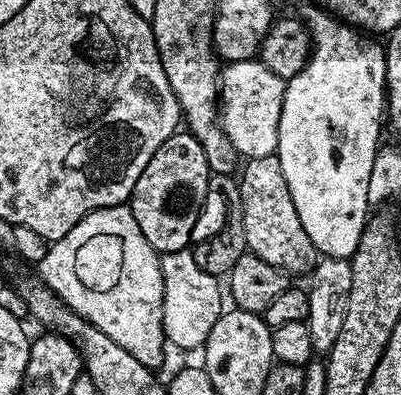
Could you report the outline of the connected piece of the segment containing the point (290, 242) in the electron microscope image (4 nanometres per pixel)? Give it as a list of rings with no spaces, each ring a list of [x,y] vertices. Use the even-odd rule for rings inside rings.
[[[271,153],[247,158],[243,165],[239,170],[238,184],[242,195],[247,252],[258,255],[258,259],[266,259],[266,263],[274,263],[274,267],[281,269],[285,275],[311,274],[318,254],[314,243],[310,243],[310,235],[306,235],[306,227],[302,227],[302,219],[298,219],[290,187],[286,187],[286,175],[282,175],[282,163],[275,153]]]

